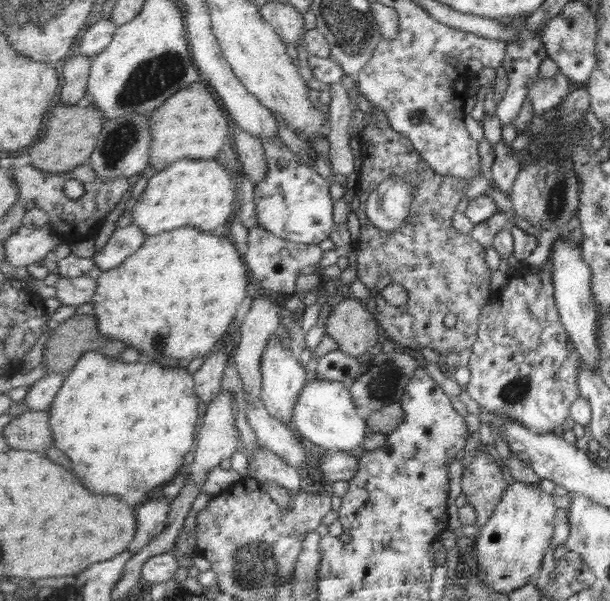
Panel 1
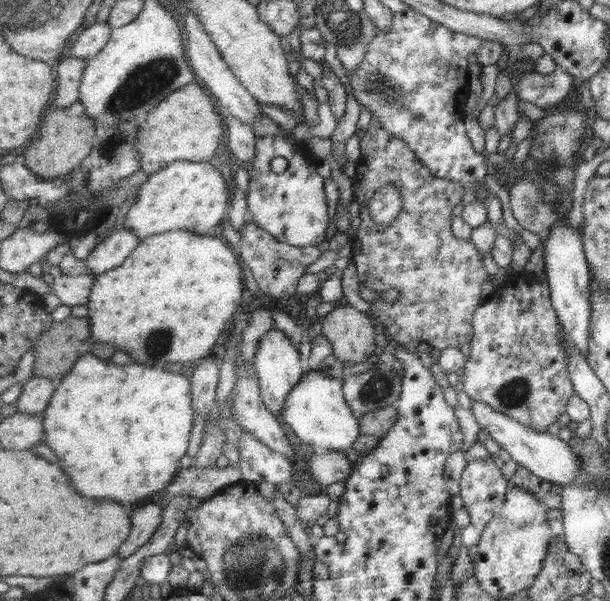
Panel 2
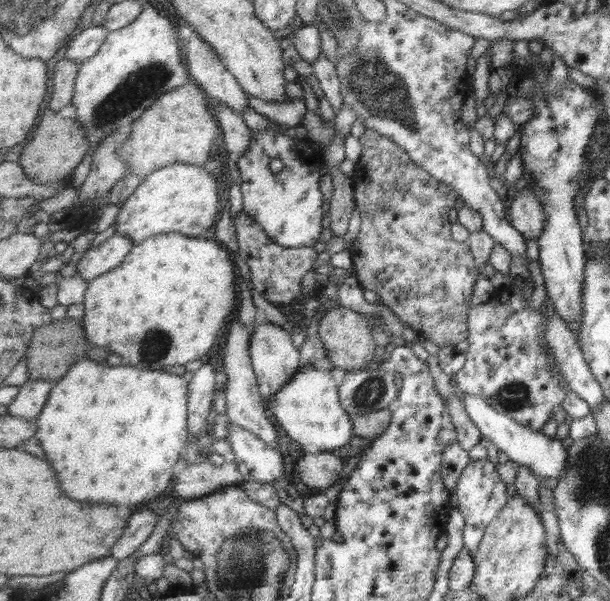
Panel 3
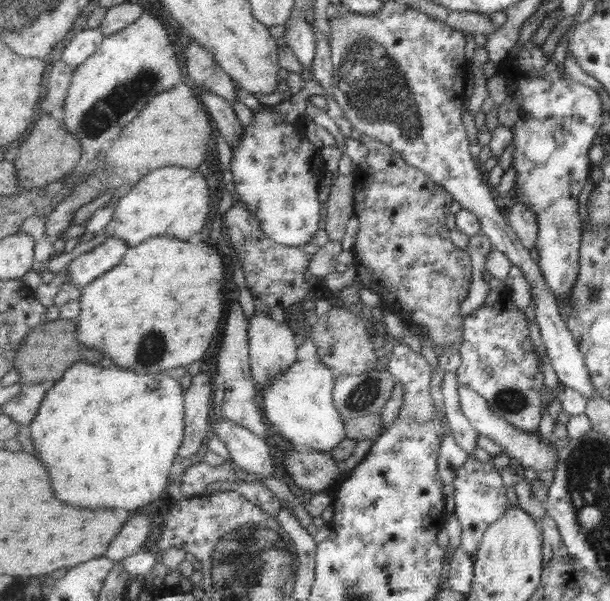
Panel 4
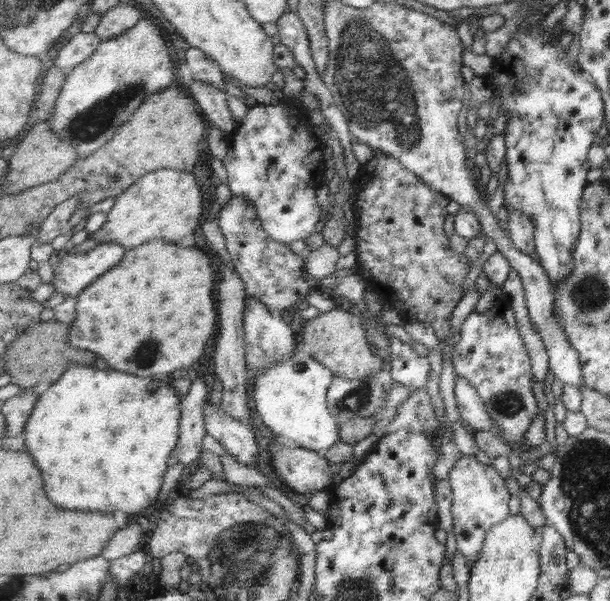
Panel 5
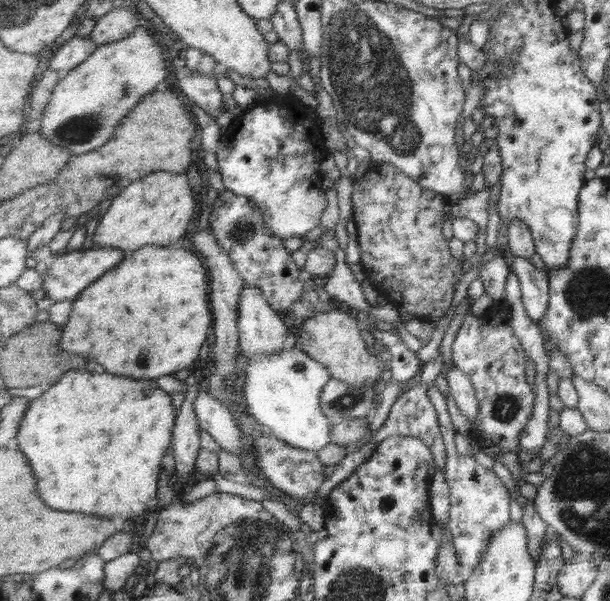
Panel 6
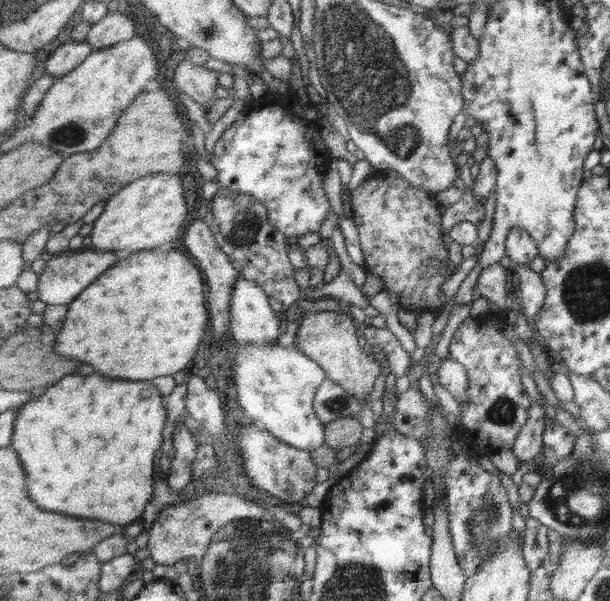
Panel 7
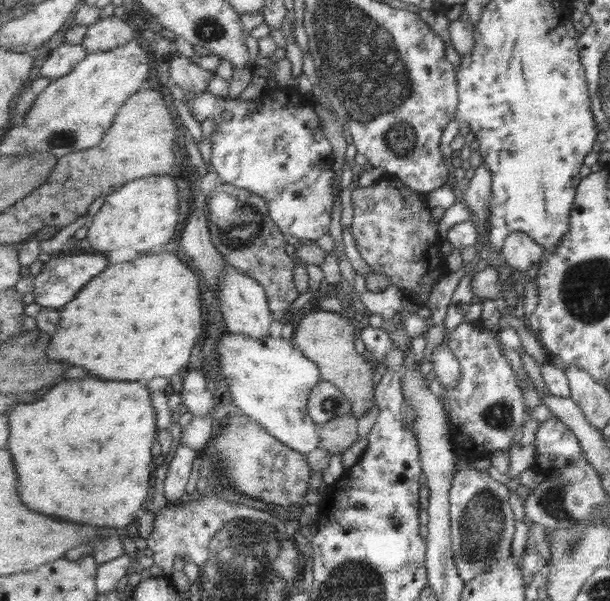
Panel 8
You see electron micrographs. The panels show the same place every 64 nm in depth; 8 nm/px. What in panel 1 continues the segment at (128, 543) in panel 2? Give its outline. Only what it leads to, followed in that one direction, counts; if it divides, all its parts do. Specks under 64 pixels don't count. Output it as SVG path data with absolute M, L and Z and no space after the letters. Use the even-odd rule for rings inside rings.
M151 499L149 502L137 505L135 509L138 514L138 530L134 541L129 545L128 550L134 553L141 552L149 546L154 538L166 529L169 522L169 514L173 505L165 500Z

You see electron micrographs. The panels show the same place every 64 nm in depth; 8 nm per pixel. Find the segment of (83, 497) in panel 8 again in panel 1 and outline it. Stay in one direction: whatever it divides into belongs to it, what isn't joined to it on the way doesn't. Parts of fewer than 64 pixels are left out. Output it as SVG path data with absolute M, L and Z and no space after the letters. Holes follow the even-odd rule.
M89 351L74 366L74 369L67 375L61 391L55 396L55 402L51 404L49 413L51 413L51 429L55 435L56 448L62 451L73 464L73 470L77 476L85 478L85 484L89 488L93 488L93 492L97 494L119 494L125 496L131 490L139 490L147 492L149 490L158 489L165 484L171 482L174 477L184 470L185 454L195 449L195 430L197 430L197 422L199 422L199 395L197 384L194 380L194 374L189 374L184 364L183 368L165 368L159 362L153 364L141 364L141 362L119 362L115 360L117 354L113 358L99 351Z

